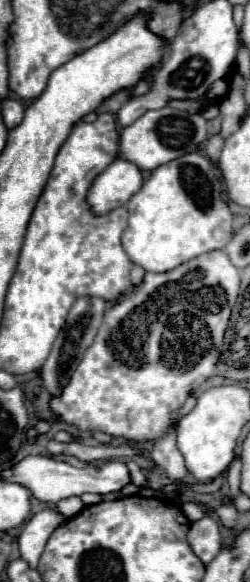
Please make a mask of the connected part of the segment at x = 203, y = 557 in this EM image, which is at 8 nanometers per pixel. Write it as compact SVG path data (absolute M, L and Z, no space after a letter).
M205 516L191 524L187 542L195 556L207 566L221 552L221 532L211 516Z

